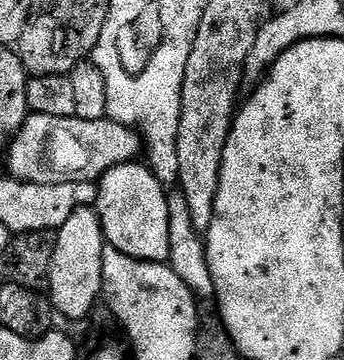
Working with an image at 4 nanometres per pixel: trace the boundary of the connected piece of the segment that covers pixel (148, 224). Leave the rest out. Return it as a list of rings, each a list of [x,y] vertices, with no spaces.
[[[134,161],[131,163],[120,163],[111,169],[107,169],[97,183],[95,210],[101,219],[101,231],[105,234],[106,244],[114,246],[115,249],[119,249],[120,253],[125,253],[128,257],[137,258],[139,261],[169,263],[169,195],[167,194],[166,184],[160,183],[144,162]]]

